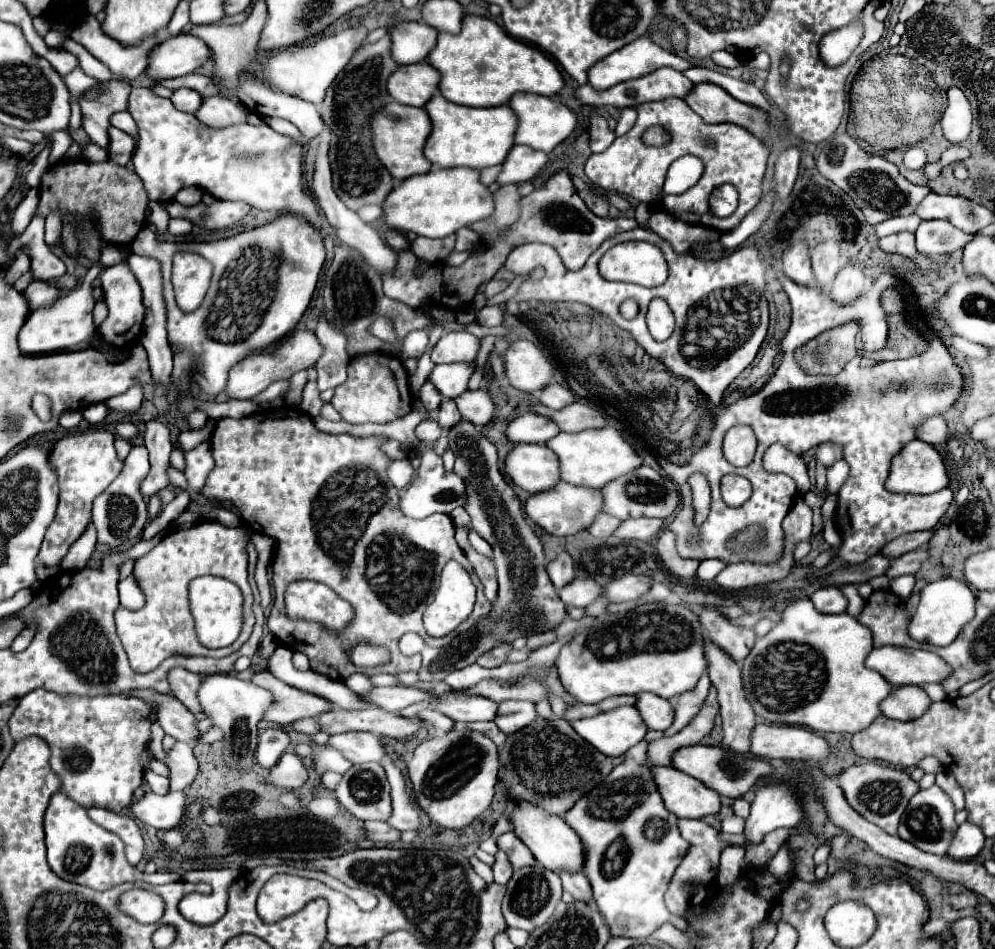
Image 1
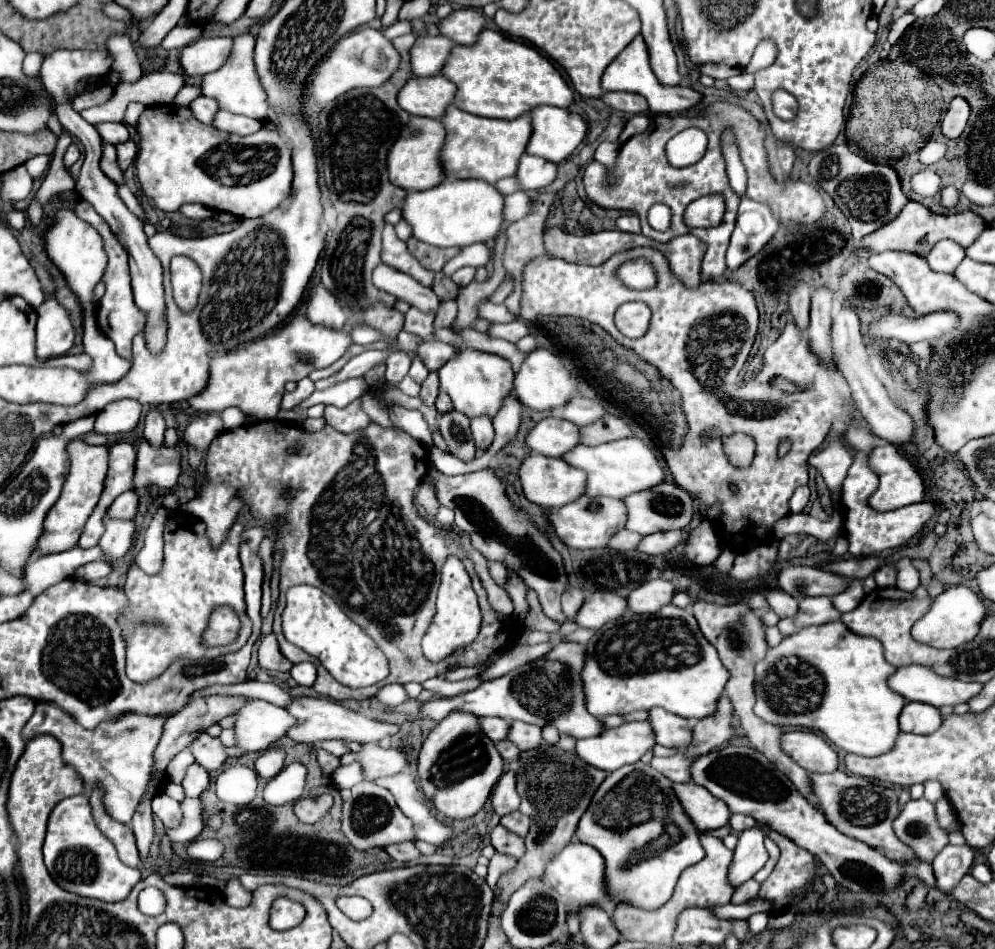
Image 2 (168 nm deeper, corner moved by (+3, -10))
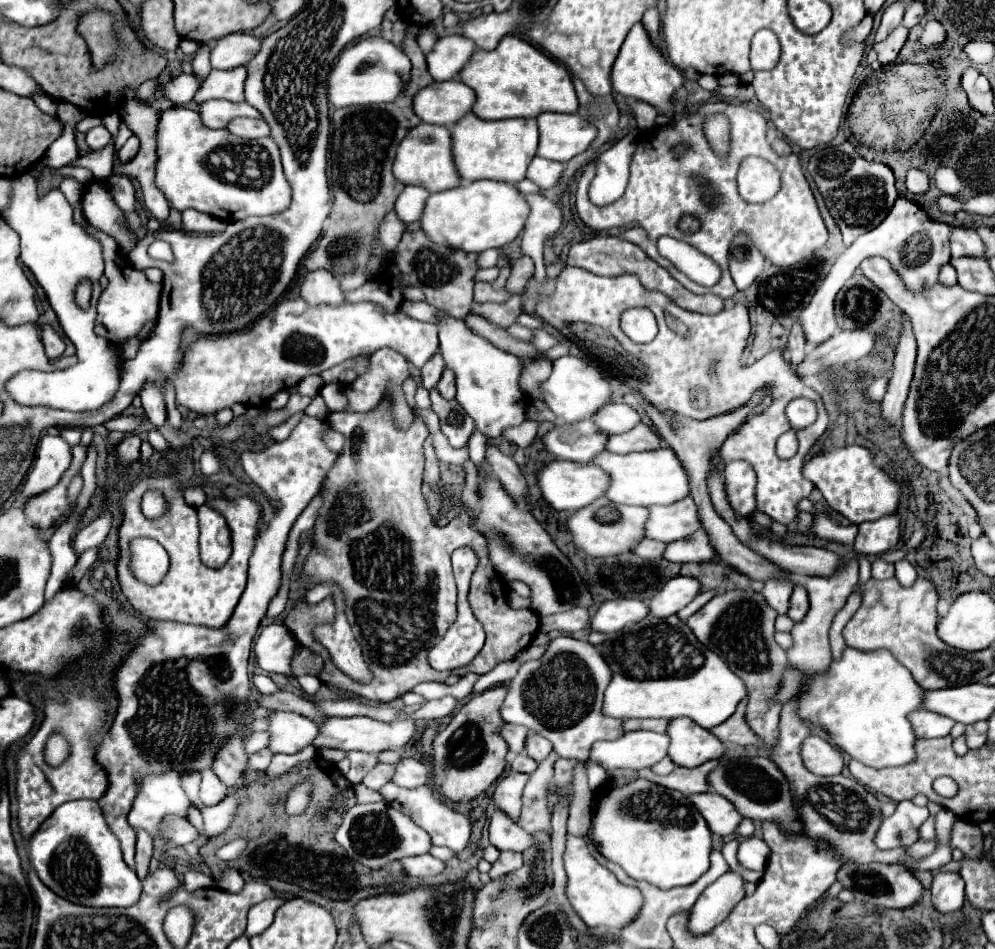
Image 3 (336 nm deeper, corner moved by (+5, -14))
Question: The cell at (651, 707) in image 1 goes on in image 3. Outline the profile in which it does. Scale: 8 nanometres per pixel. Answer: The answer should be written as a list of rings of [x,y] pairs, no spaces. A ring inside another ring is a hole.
[[[676,718],[668,726],[670,748],[668,756],[684,768],[696,768],[708,760],[724,756],[724,744],[710,732],[696,726],[688,718]]]

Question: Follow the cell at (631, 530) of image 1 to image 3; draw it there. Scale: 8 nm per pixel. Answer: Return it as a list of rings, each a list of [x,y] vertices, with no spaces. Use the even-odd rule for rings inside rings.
[[[698,530],[684,540],[668,544],[664,558],[670,562],[680,562],[680,564],[684,564],[684,562],[698,562],[700,564],[700,562],[718,560],[716,550],[712,548],[708,534],[704,530]]]

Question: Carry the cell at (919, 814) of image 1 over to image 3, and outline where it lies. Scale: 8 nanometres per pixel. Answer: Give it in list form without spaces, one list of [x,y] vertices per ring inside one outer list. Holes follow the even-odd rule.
[[[898,802],[896,812],[882,820],[874,836],[874,844],[880,850],[890,850],[896,846],[908,848],[918,840],[918,828],[928,816],[928,808],[920,808],[912,802]]]

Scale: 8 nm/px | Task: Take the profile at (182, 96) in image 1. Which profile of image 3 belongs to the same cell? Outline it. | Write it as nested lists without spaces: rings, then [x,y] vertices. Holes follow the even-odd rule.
[[[208,100],[208,102],[200,104],[200,116],[208,128],[226,128],[228,122],[238,116],[258,118],[260,112],[246,102],[232,104],[228,100]]]

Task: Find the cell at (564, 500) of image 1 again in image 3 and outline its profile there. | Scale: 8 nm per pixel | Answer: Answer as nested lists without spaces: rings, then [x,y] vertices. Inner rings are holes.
[[[598,498],[594,504],[578,510],[568,520],[568,530],[574,536],[574,544],[588,552],[590,556],[620,556],[636,548],[644,540],[644,524],[648,520],[648,510],[638,506],[612,504],[608,498]]]

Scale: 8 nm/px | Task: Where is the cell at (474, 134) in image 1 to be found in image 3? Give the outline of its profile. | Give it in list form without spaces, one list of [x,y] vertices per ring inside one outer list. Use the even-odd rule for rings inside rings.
[[[476,114],[464,116],[452,126],[454,164],[466,182],[472,180],[504,180],[518,184],[526,178],[528,164],[538,148],[538,122],[536,118],[510,118],[510,120],[482,120]]]

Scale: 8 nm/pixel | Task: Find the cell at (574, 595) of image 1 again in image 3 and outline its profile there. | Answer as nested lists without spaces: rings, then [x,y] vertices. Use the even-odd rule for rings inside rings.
[[[620,598],[620,600],[608,600],[604,602],[594,620],[592,630],[612,634],[620,632],[628,624],[636,624],[648,616],[648,604],[636,598]]]

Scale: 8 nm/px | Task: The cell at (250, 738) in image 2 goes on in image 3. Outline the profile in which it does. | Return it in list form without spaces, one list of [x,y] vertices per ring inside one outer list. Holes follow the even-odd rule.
[[[276,712],[270,716],[270,750],[282,754],[296,754],[318,736],[318,726],[294,712]]]

